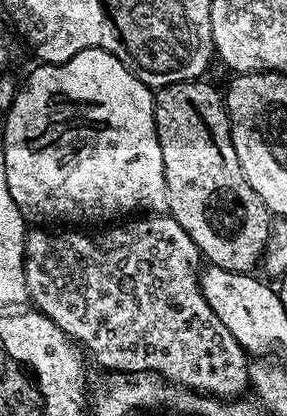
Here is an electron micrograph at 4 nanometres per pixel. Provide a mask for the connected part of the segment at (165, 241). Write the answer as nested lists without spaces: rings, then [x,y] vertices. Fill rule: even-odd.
[[[141,215],[124,223],[113,223],[100,231],[81,231],[85,233],[48,233],[48,228],[33,227],[25,235],[25,282],[29,292],[28,300],[33,301],[32,308],[38,313],[47,315],[58,327],[72,337],[78,346],[84,347],[90,355],[113,375],[136,375],[139,373],[156,373],[166,381],[198,395],[208,395],[218,399],[233,399],[238,396],[237,389],[248,390],[251,385],[251,357],[245,348],[223,327],[223,322],[215,311],[211,311],[211,303],[203,299],[203,291],[199,284],[198,266],[203,258],[197,252],[195,243],[174,217],[168,215]]]

